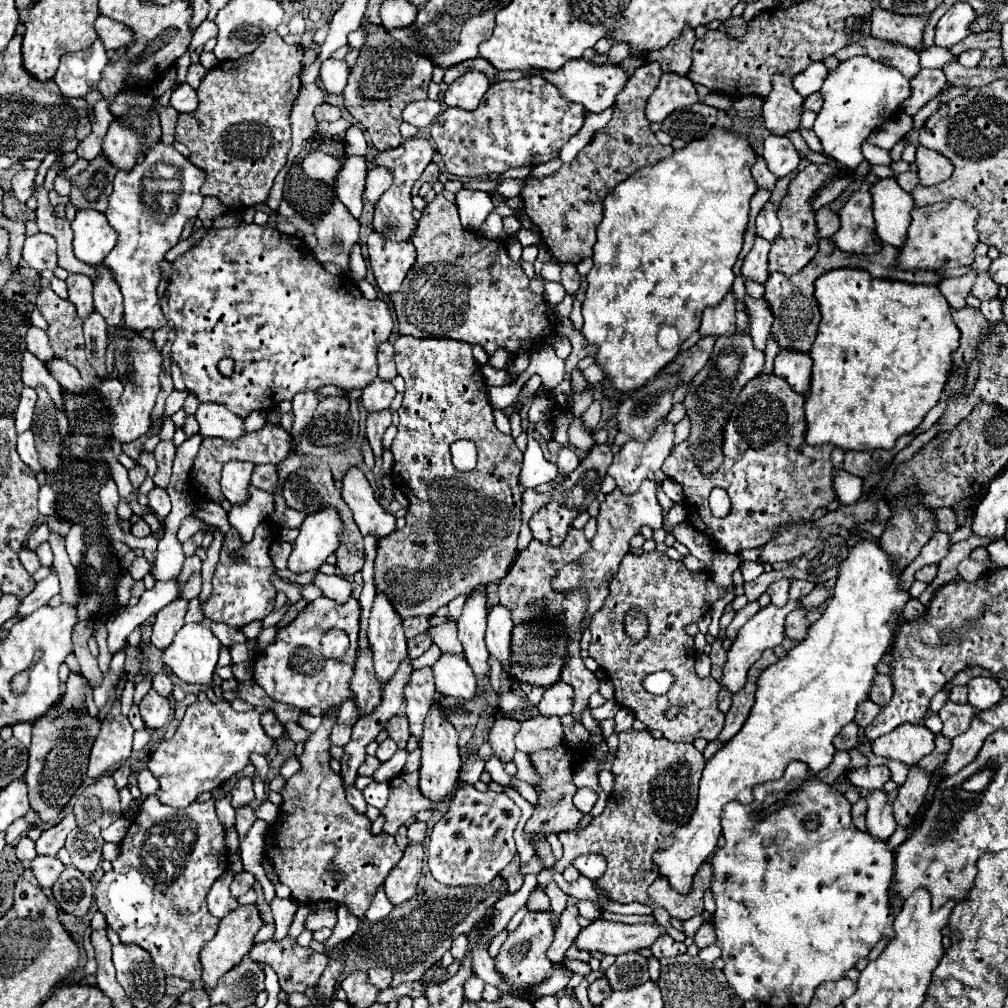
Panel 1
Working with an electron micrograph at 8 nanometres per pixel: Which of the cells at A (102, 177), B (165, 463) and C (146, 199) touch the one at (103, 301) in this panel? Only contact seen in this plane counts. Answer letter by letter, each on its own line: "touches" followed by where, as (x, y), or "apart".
A: apart
B: apart
C: touches (119, 290)

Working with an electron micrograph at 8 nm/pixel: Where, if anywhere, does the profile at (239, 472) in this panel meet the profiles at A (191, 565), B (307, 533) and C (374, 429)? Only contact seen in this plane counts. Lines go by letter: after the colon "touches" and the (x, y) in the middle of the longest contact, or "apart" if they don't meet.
A: apart
B: apart
C: apart

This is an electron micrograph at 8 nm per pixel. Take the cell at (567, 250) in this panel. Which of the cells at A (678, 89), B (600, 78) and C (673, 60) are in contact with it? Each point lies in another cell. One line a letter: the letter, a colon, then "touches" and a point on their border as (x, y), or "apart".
A: touches (648, 98)
B: touches (620, 91)
C: touches (658, 63)

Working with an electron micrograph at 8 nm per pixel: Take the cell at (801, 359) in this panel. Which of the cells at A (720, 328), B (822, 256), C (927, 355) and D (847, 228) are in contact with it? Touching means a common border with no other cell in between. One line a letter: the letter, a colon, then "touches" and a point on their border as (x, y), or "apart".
A: apart
B: touches (794, 350)
C: touches (811, 374)
D: apart

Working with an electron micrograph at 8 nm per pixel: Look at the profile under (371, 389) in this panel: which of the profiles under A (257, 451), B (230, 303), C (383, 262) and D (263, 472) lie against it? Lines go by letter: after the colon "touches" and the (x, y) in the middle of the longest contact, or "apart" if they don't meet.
A: apart
B: touches (369, 381)
C: apart
D: apart

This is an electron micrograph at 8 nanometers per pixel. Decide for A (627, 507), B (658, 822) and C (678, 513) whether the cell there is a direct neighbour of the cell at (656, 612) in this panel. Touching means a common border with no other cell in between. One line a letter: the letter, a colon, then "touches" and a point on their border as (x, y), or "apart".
A: touches (608, 588)
B: touches (676, 741)
C: apart

